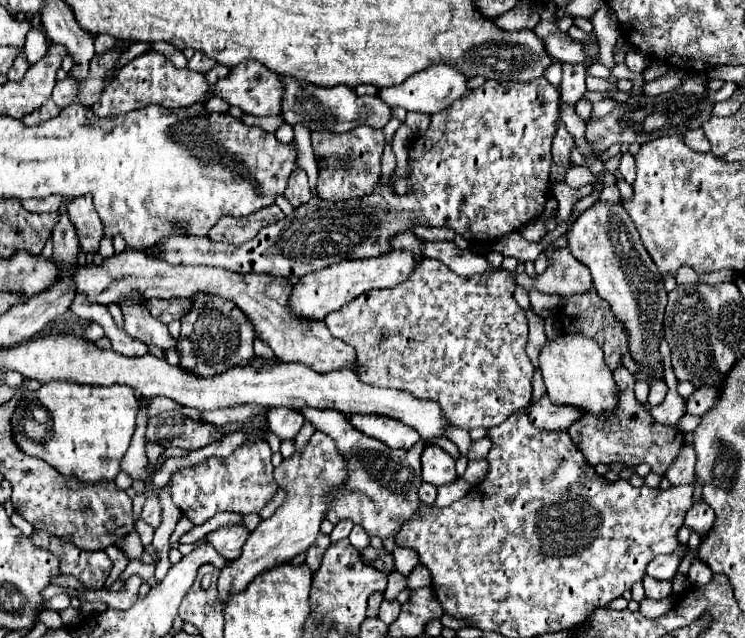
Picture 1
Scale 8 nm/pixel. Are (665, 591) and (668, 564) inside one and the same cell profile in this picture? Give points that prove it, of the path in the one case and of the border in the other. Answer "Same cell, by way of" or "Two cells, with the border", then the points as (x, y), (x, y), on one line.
Two cells, with the border (646, 574), (658, 580), (670, 580)

